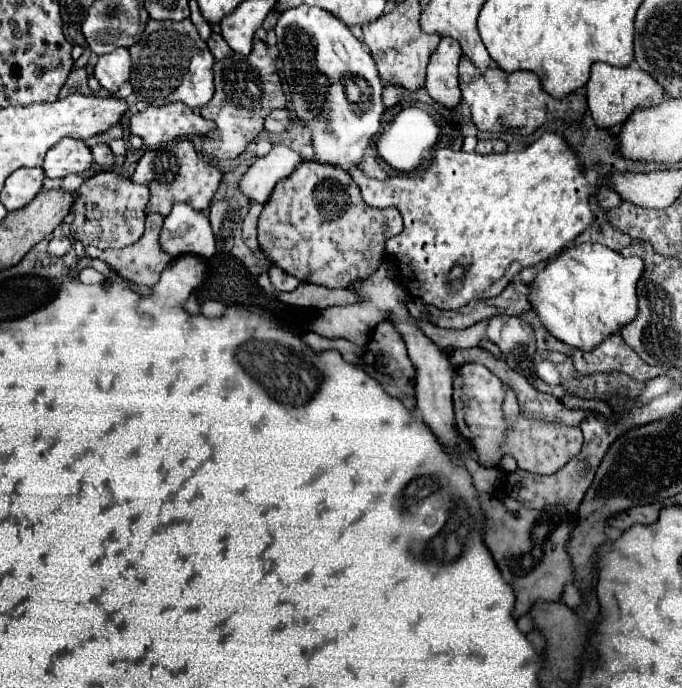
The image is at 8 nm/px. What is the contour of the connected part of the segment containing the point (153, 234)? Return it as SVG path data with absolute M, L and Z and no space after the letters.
M149 213L145 233L135 245L129 245L129 247L123 247L123 249L105 249L105 251L95 249L95 247L85 247L85 255L87 257L99 257L99 259L107 261L119 275L123 275L125 279L131 279L137 285L151 287L151 285L155 285L159 281L161 271L175 259L173 255L165 253L161 249L161 245L159 245L159 233L161 233L161 227L163 227L163 219L165 217L161 213Z

